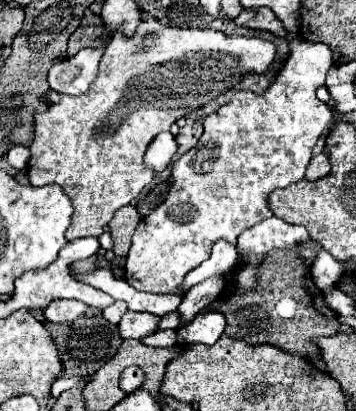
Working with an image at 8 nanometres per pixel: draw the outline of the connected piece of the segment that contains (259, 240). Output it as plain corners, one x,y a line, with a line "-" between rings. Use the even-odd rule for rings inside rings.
272,216
272,218
268,218
268,220
264,220
264,222
260,222
260,224
256,224
256,226
252,226
250,230
246,230
246,232
242,232
240,234
240,238
238,238
238,244
236,244
236,248
238,248
238,254
240,254
240,268
238,268
238,274
236,274
236,280
238,280
238,286
240,288
252,288
254,284
256,284
256,268
258,268
258,264
260,264
260,260
264,258
264,254
268,252
268,250
272,250
272,248
292,248
292,246
304,246
302,248
302,260
308,260
310,264
316,260
316,242
308,236
308,230
304,228
304,226
296,226
296,224
288,224
288,222
284,222
284,220
280,220
280,218
276,218
276,216

